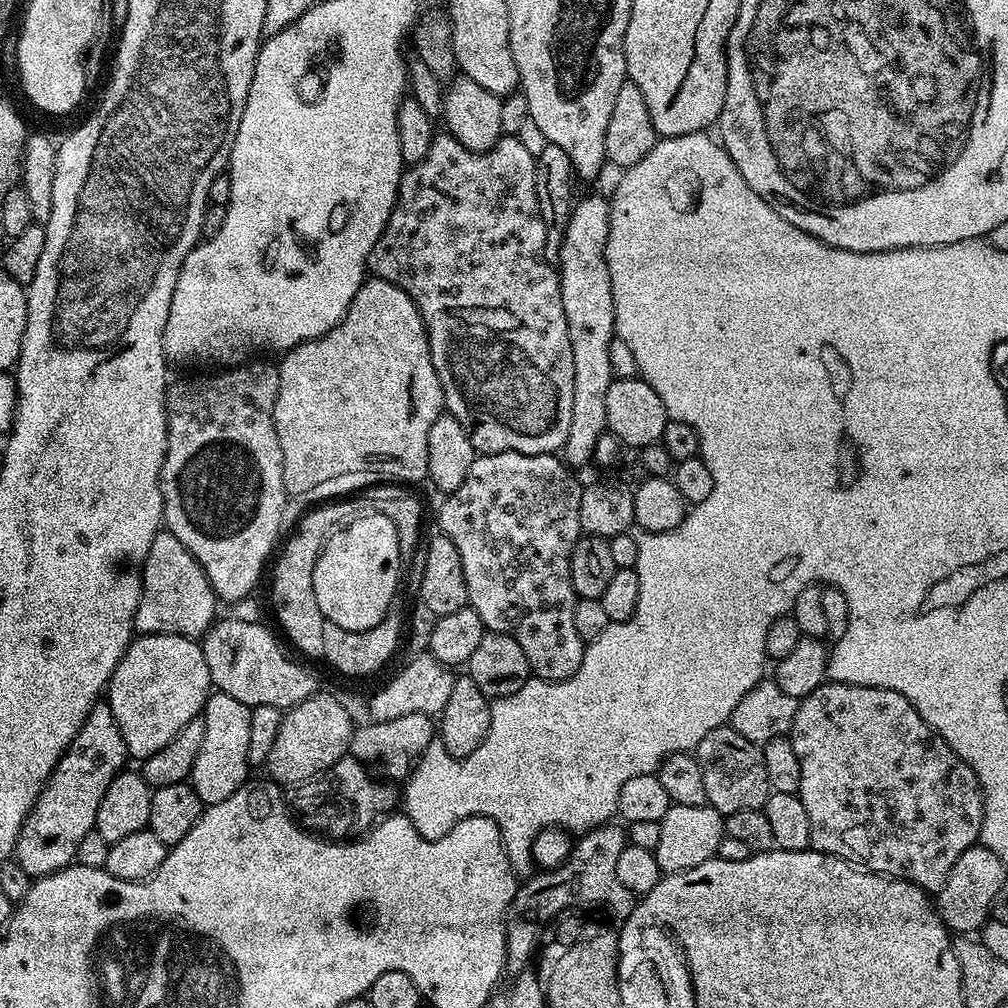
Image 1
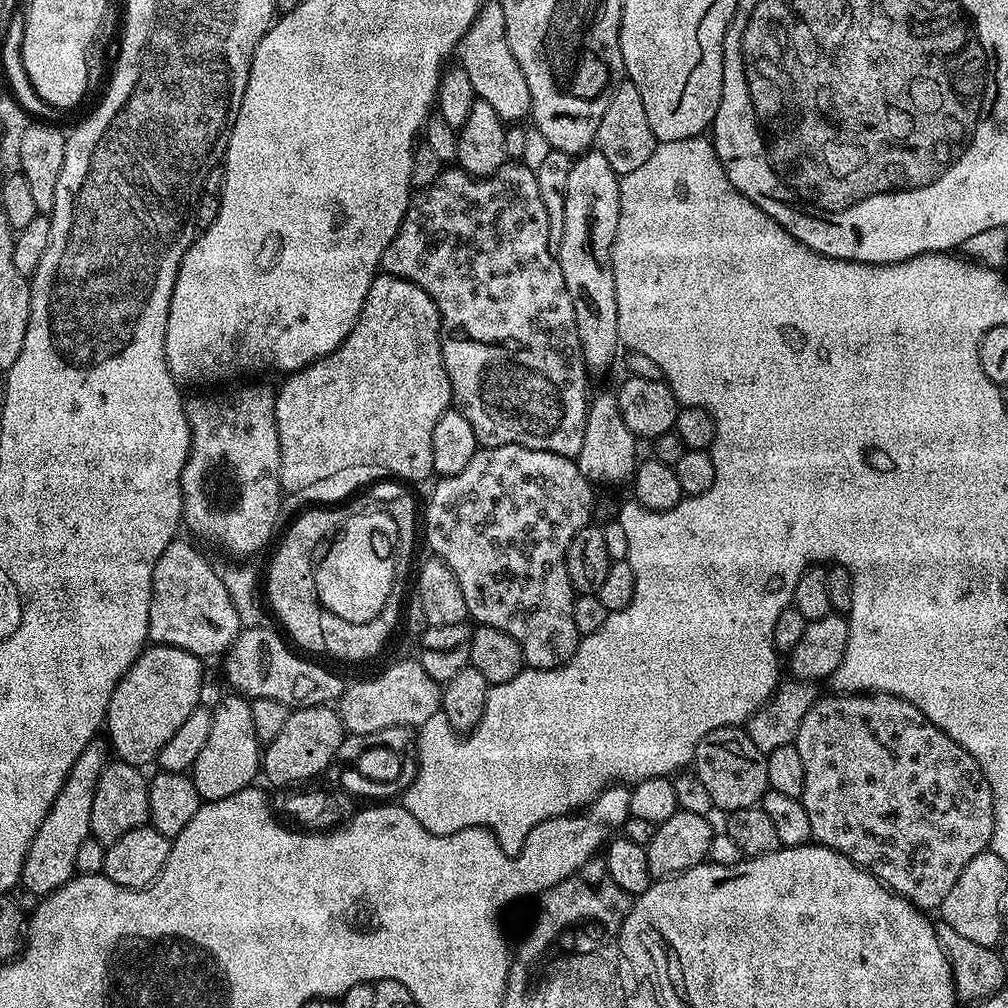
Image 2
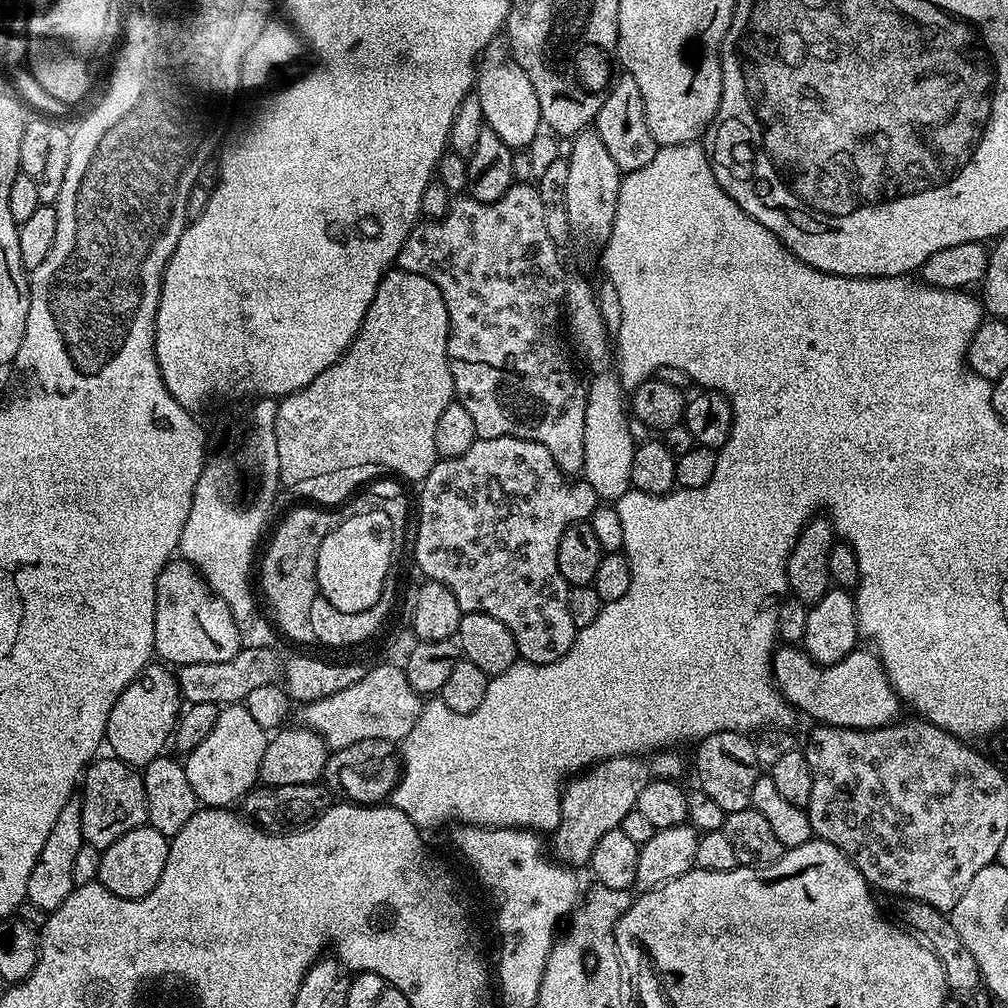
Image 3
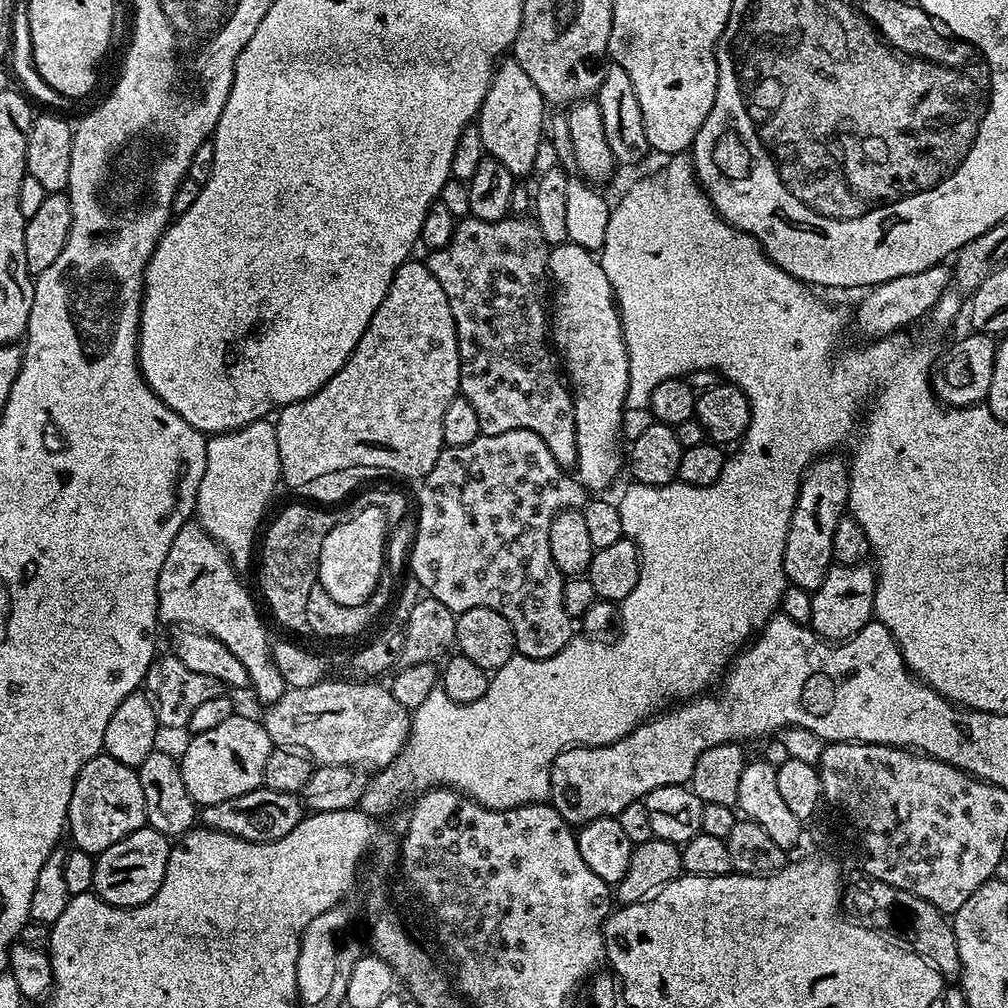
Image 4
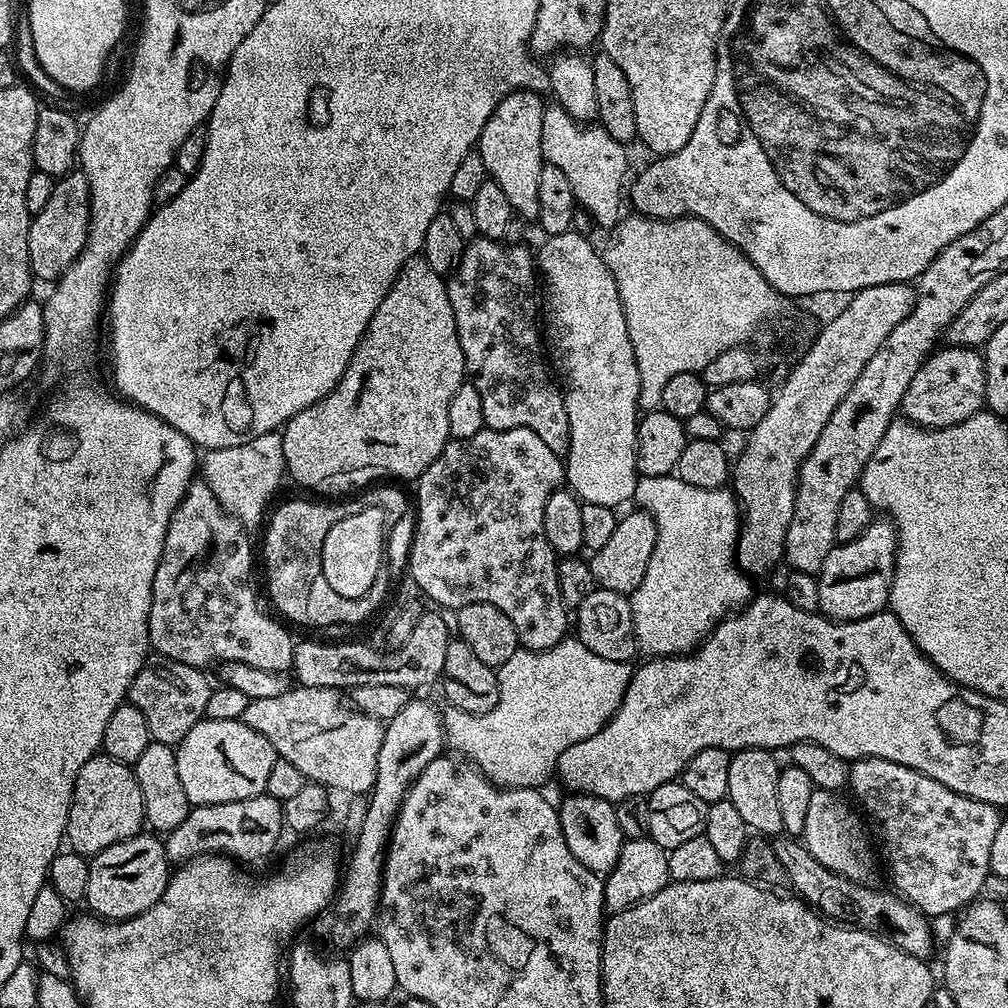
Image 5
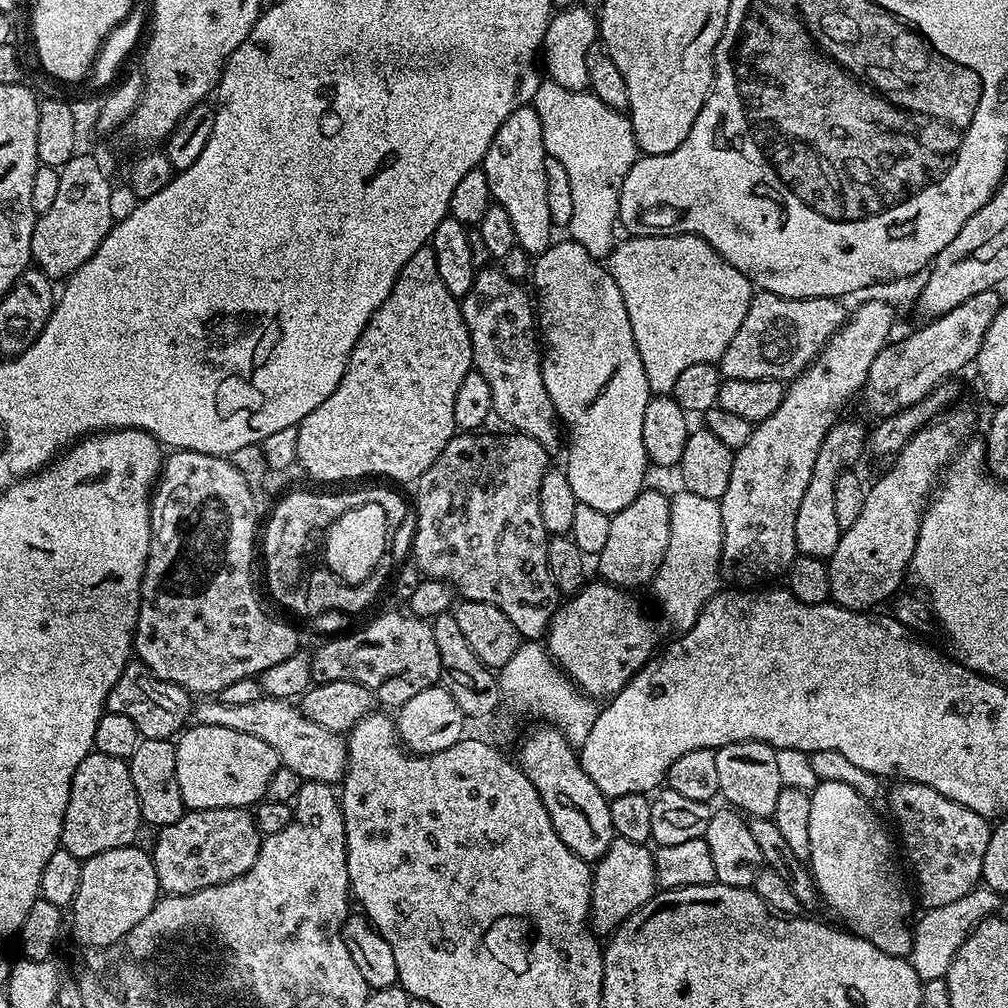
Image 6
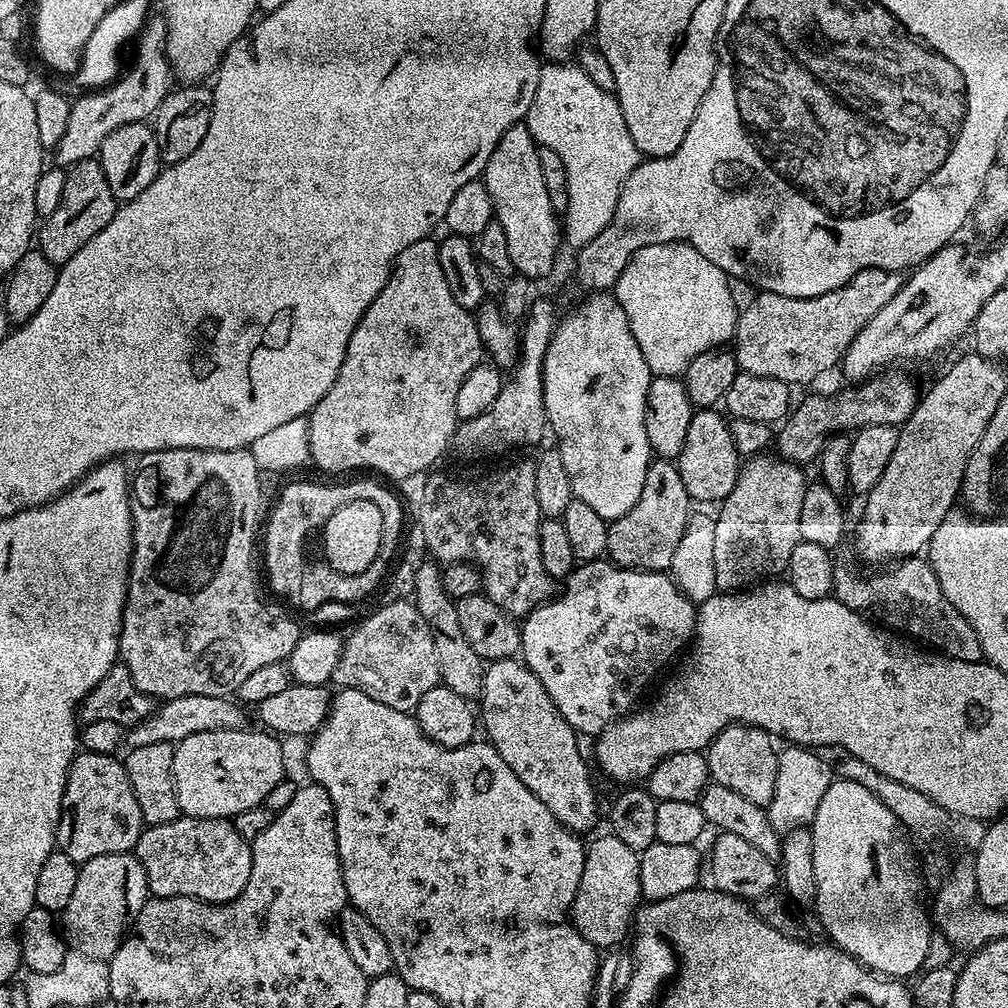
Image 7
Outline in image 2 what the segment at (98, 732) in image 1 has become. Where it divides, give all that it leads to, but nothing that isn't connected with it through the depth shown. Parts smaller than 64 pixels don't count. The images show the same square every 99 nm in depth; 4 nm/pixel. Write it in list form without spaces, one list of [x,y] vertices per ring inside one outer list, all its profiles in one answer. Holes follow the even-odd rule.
[[[100,738],[89,742],[86,750],[78,754],[78,762],[74,762],[62,790],[58,790],[58,798],[54,798],[50,814],[46,814],[42,826],[38,826],[38,834],[34,834],[34,842],[30,842],[30,850],[26,854],[20,875],[20,884],[37,898],[49,896],[77,875],[74,857],[78,854],[78,846],[82,846],[84,839],[91,833],[90,806],[94,806],[94,790],[108,763],[109,745]]]

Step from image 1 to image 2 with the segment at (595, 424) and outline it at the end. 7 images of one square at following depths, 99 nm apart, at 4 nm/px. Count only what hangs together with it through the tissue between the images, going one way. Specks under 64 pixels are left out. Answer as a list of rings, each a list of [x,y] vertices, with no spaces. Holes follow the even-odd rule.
[[[589,150],[573,159],[570,179],[566,182],[566,222],[562,222],[562,246],[555,252],[556,261],[562,266],[562,278],[566,278],[566,294],[570,294],[570,302],[574,302],[574,322],[578,326],[580,349],[584,352],[584,367],[592,374],[606,371],[616,360],[616,348],[621,347],[612,269],[612,247],[620,217],[620,181],[621,177],[598,151]]]

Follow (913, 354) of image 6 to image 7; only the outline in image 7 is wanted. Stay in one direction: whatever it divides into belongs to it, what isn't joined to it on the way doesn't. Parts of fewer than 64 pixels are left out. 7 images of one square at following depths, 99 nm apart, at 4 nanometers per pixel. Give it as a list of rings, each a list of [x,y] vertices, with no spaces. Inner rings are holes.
[[[892,366],[868,377],[855,386],[844,386],[833,396],[808,396],[800,405],[789,411],[774,436],[775,451],[792,464],[808,466],[820,455],[820,447],[829,436],[852,434],[875,424],[899,426],[910,418],[916,409],[916,384],[899,367]]]

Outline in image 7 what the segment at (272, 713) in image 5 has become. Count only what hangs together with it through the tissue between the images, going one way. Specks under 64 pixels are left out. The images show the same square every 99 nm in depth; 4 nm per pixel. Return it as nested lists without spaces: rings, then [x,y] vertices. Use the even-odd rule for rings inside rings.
[[[186,694],[182,698],[163,701],[144,721],[131,725],[127,729],[126,740],[134,748],[151,746],[153,742],[166,742],[175,746],[181,740],[190,738],[190,734],[206,734],[214,730],[234,730],[235,728],[243,729],[245,727],[243,710],[245,711],[235,699],[226,696]]]

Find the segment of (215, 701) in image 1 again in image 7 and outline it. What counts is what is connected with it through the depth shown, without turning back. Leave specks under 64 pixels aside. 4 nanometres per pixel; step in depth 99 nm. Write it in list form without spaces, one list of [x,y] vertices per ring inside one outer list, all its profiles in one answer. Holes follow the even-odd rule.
[[[214,730],[206,734],[190,734],[190,738],[181,740],[175,745],[176,753],[174,754],[174,782],[176,783],[176,793],[178,794],[178,806],[181,813],[185,816],[197,816],[198,818],[218,818],[219,820],[231,818],[242,814],[242,810],[250,810],[254,806],[264,803],[266,794],[270,794],[270,790],[274,790],[274,786],[278,786],[278,782],[285,779],[284,772],[284,752],[280,749],[281,741],[275,735],[269,734],[267,731],[248,732],[249,730]]]

